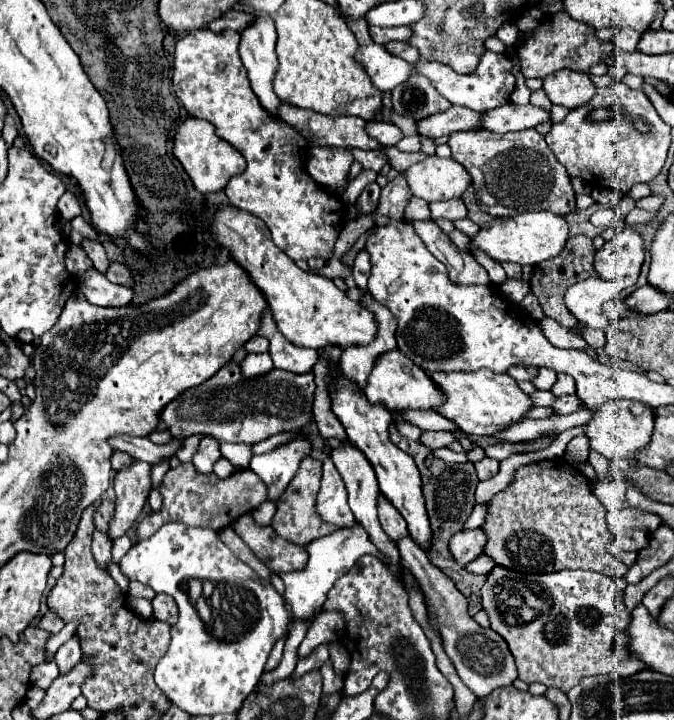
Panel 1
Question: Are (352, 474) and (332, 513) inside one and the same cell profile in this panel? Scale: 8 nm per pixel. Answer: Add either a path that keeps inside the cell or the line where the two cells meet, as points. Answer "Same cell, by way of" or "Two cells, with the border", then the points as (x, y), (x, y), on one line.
Two cells, with the border (330, 457), (339, 475), (343, 478), (347, 490), (347, 503), (355, 516), (356, 522)

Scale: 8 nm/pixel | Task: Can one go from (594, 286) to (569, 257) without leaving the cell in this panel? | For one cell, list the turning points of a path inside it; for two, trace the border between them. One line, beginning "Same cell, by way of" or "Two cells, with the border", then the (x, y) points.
Two cells, with the border (578, 321), (565, 305), (565, 291), (571, 285), (595, 275)

